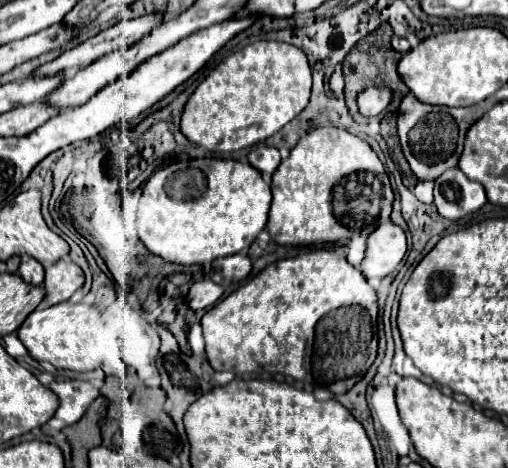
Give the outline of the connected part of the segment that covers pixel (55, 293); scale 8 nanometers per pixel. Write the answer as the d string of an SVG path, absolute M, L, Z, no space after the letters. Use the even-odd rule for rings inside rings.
M69 254L56 261L54 265L43 266L45 271L44 287L46 287L46 305L56 305L68 301L74 291L84 285L84 271L72 263Z

